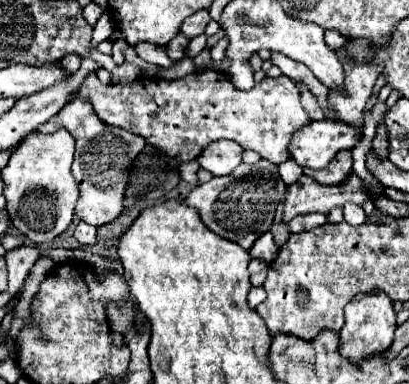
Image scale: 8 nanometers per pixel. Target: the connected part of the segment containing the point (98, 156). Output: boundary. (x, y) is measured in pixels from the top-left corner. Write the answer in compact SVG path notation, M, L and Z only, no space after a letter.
M75 99L69 105L65 105L65 109L61 109L61 113L57 113L57 117L53 117L45 125L41 125L39 131L53 133L59 127L65 127L77 141L73 175L75 175L81 195L79 195L79 201L75 207L75 215L81 221L95 225L95 227L113 221L123 211L125 187L129 181L129 167L135 161L135 157L141 153L145 139L141 135L129 133L121 127L103 123L101 119L97 119L91 105L81 99Z

